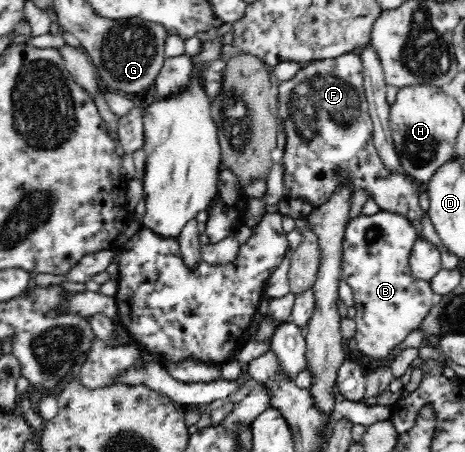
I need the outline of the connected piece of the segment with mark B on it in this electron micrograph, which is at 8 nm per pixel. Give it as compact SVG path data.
M379 210L375 215L362 213L349 220L342 245L342 279L353 291L357 325L354 339L358 349L366 356L375 359L387 359L392 350L399 346L414 329L423 323L423 318L437 302L437 295L431 289L430 282L412 276L409 256L419 235L416 227L404 216L393 211Z

